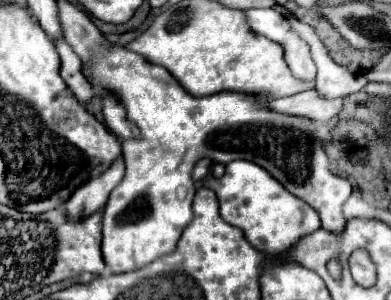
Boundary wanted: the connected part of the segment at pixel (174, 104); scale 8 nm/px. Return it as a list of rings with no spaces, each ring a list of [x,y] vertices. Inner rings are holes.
[[[108,44],[98,48],[94,64],[90,68],[90,82],[98,88],[110,88],[118,100],[128,110],[128,120],[140,128],[140,136],[122,140],[122,154],[126,160],[126,176],[110,194],[104,210],[104,228],[102,228],[102,256],[104,262],[112,268],[114,274],[130,272],[150,264],[152,260],[174,252],[182,230],[192,220],[192,200],[194,200],[194,182],[190,170],[198,158],[204,156],[224,156],[224,164],[230,160],[246,158],[266,168],[282,186],[304,200],[320,216],[322,228],[332,234],[342,234],[346,226],[346,216],[342,212],[346,200],[352,194],[348,180],[338,178],[328,168],[328,158],[324,154],[322,142],[314,136],[316,128],[310,120],[296,116],[280,116],[268,112],[264,104],[254,102],[252,96],[238,92],[220,92],[206,98],[194,98],[182,90],[182,86],[170,76],[162,66],[146,62],[140,54],[134,54],[122,46]]]

